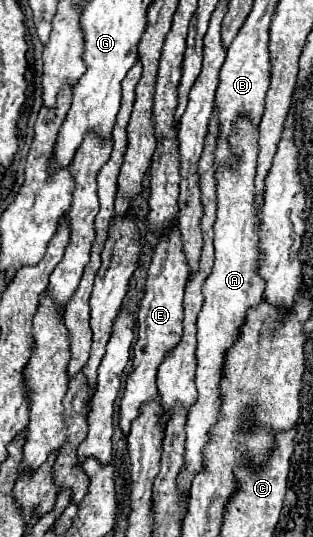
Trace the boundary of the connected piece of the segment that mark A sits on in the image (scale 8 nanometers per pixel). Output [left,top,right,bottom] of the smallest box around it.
[177,118,265,502]

